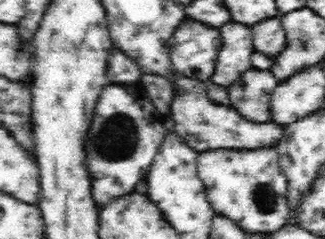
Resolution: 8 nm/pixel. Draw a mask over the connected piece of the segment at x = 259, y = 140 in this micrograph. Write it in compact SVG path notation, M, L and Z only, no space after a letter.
M170 74L173 82L173 91L176 96L172 100L168 111L169 116L175 121L175 134L183 143L190 145L198 153L211 149L258 149L260 146L276 146L283 139L285 126L273 121L253 124L250 120L243 120L239 112L229 106L215 104L207 97L206 83L192 80L182 74Z

